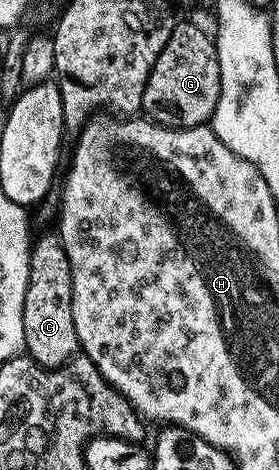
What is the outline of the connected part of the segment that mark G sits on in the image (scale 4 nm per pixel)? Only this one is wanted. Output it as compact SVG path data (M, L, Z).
M176 24L165 47L157 55L149 71L143 92L146 120L169 129L188 129L193 125L207 125L215 116L219 102L219 66L221 53L213 42L212 34L196 25Z

